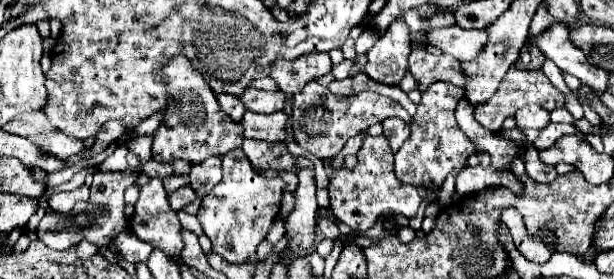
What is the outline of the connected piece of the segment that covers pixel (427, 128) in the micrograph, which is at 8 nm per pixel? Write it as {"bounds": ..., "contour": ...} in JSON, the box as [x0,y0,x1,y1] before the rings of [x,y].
{"bounds":[395,82,475,186],"contour":[[[435,82],[431,84],[431,88],[427,88],[427,92],[423,92],[417,114],[413,116],[411,136],[395,154],[395,176],[401,182],[413,186],[443,184],[449,172],[461,172],[465,168],[467,158],[475,154],[475,146],[473,142],[469,142],[469,138],[463,134],[455,120],[455,108],[463,96],[465,88],[443,82]]]}

